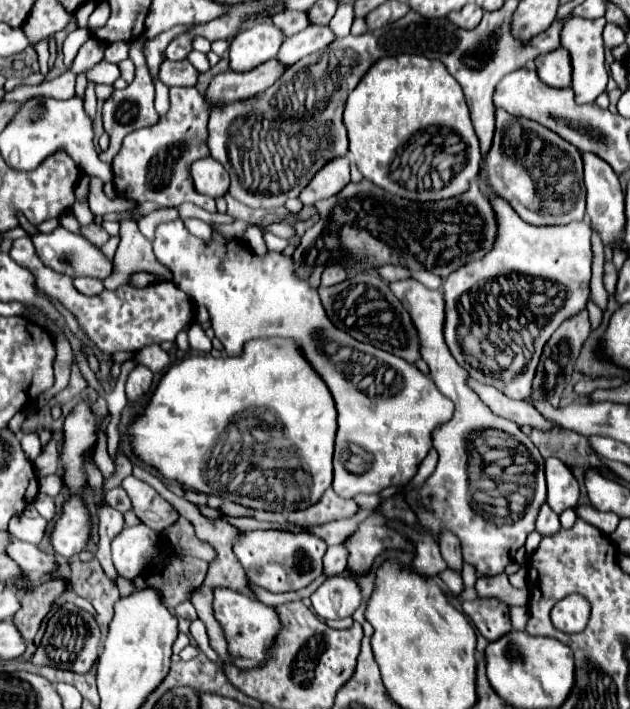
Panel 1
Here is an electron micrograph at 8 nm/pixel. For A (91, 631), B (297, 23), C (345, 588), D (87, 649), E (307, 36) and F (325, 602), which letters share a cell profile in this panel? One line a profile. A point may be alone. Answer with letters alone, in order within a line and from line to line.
A D
B
C F
E

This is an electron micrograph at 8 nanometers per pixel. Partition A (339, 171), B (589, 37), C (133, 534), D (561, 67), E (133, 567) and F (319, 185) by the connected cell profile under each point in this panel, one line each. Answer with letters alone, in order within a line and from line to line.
A F
B
C E
D

